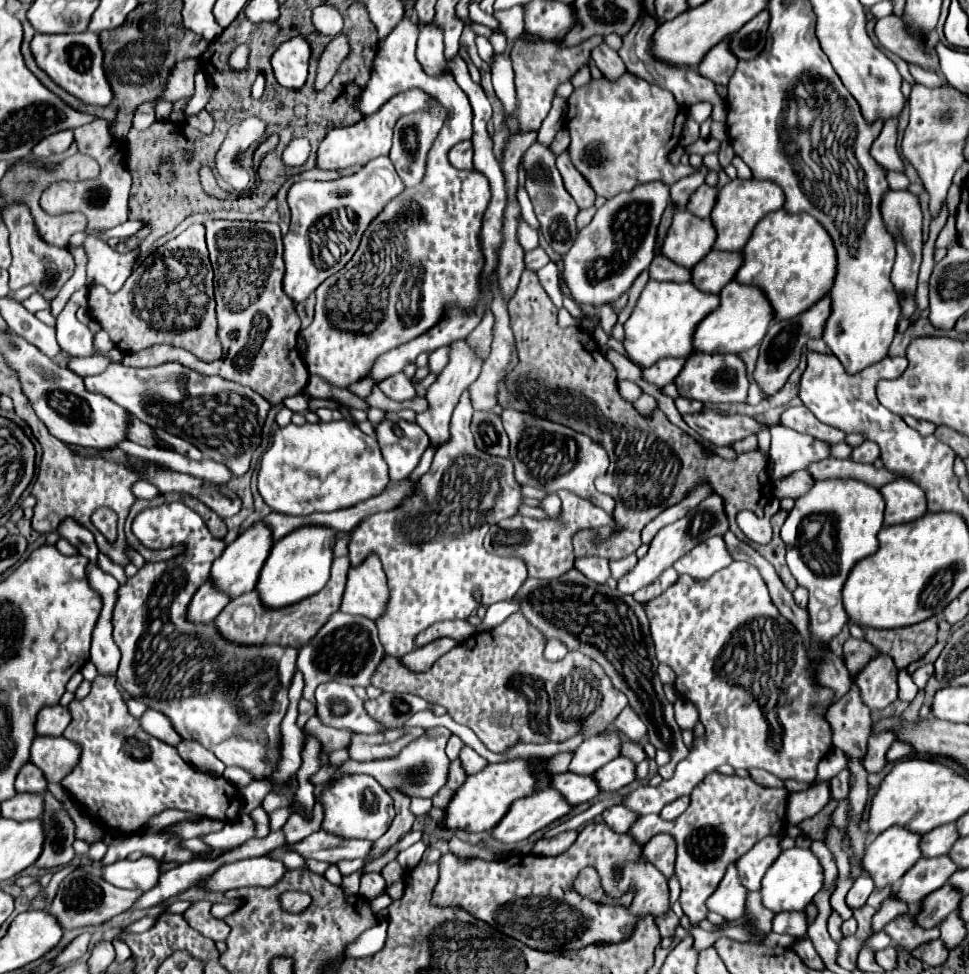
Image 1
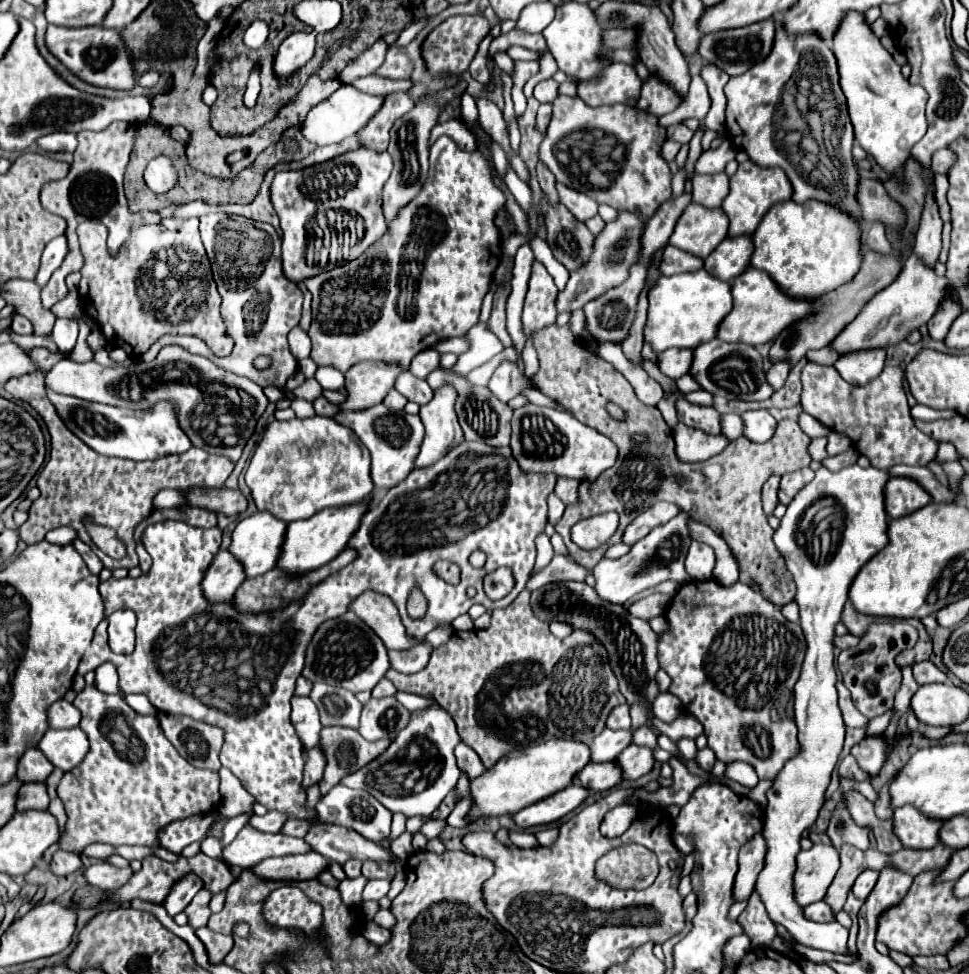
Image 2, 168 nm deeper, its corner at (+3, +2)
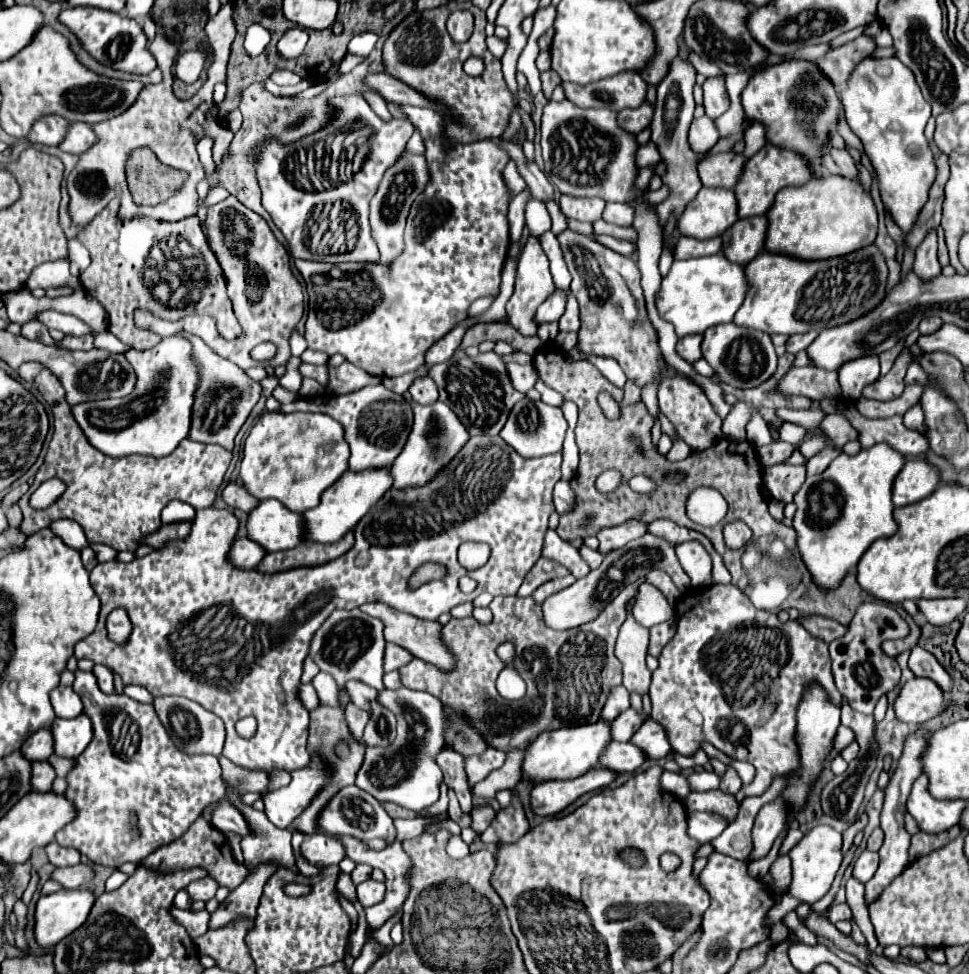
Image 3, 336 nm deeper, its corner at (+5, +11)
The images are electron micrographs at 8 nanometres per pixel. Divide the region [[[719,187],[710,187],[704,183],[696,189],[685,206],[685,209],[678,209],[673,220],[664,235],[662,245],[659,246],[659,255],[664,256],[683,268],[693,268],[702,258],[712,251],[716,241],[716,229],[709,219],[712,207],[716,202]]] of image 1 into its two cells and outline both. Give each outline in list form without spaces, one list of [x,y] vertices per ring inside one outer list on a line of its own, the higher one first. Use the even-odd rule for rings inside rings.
[[[704,183],[696,189],[685,206],[687,212],[698,216],[698,218],[709,219],[712,207],[716,202],[719,187],[710,187]]]
[[[678,209],[673,218],[659,246],[659,255],[691,269],[712,251],[716,229],[710,219],[698,218],[686,209]]]

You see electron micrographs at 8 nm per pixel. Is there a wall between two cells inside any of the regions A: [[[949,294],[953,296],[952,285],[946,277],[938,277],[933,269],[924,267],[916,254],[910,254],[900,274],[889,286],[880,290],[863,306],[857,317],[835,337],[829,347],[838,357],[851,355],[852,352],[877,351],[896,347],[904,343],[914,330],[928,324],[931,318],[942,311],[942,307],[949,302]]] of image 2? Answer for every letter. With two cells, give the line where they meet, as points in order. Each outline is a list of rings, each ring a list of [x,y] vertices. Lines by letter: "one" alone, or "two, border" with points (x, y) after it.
A: one

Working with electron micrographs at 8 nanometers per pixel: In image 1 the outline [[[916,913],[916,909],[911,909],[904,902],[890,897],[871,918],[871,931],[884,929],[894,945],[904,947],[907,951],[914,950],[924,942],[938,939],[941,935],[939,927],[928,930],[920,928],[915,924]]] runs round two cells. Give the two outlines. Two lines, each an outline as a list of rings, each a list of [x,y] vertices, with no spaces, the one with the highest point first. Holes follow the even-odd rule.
[[[890,897],[889,900],[885,900],[880,907],[880,910],[873,915],[872,920],[872,932],[884,929],[884,927],[899,916],[907,914],[907,911],[911,910],[907,904],[896,898]]]
[[[911,909],[907,911],[907,914],[890,921],[884,927],[884,931],[889,935],[893,944],[904,947],[907,951],[914,950],[916,946],[924,942],[938,939],[941,935],[939,927],[926,930],[917,926],[914,920],[916,913],[916,909]]]

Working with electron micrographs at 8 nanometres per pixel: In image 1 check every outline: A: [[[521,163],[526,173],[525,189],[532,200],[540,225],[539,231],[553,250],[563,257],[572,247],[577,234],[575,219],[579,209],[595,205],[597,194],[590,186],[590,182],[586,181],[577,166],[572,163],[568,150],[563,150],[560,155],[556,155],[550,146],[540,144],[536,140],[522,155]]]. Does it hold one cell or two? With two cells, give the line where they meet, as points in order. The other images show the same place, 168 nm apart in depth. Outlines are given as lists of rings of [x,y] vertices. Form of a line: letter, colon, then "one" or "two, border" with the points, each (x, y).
A: two, border (557, 155), (556, 167), (561, 175), (563, 186), (579, 208)

